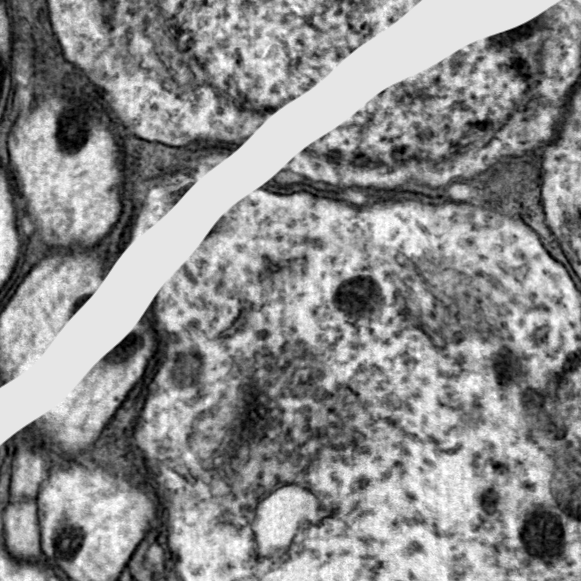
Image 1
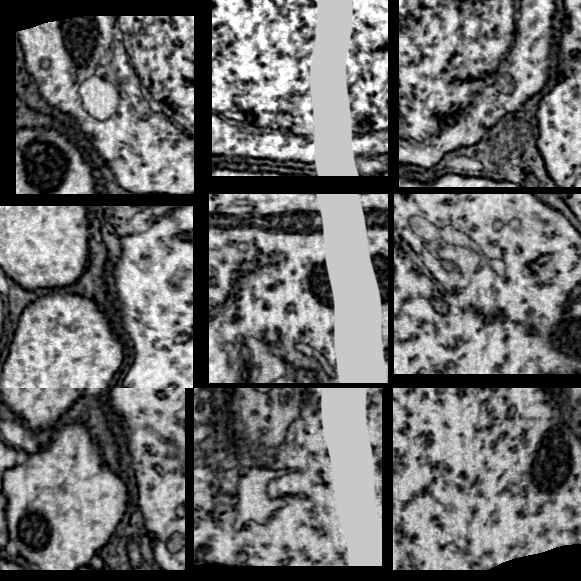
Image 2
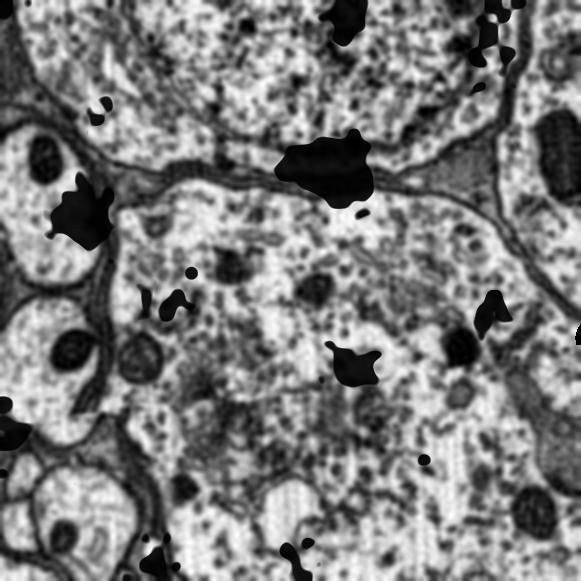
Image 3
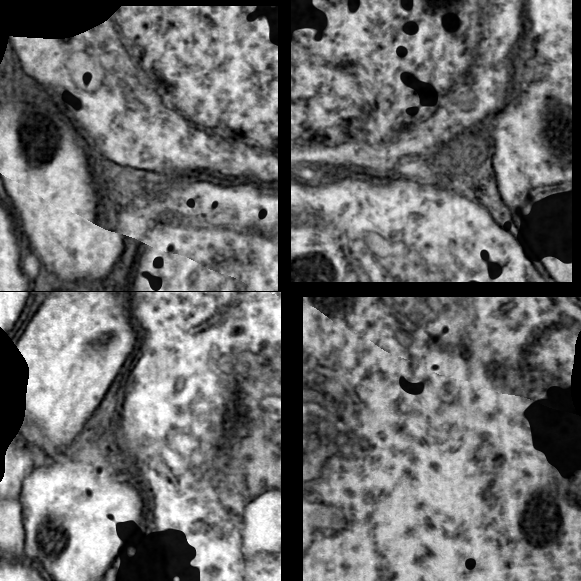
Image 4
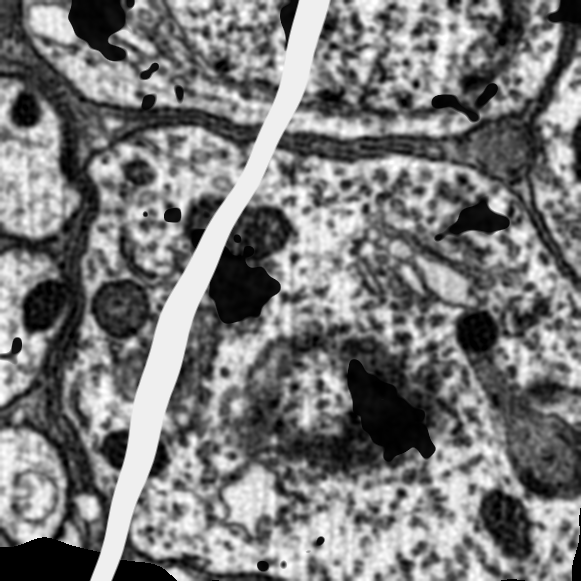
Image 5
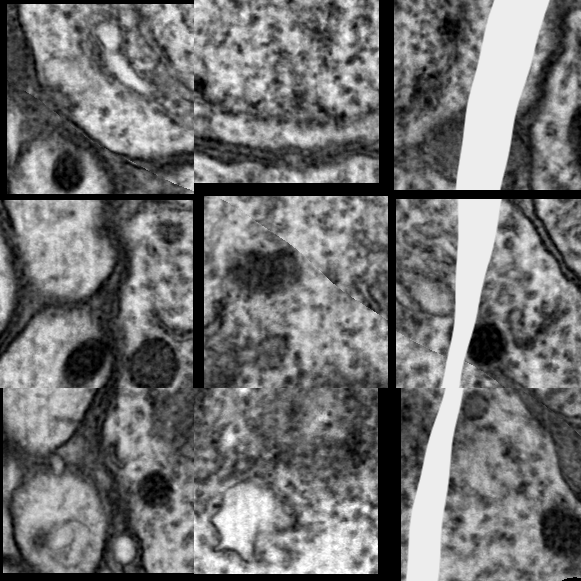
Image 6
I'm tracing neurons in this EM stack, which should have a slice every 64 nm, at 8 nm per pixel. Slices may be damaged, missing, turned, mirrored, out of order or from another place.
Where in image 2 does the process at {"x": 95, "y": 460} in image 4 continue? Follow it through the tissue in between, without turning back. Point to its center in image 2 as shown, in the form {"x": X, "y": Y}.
{"x": 62, "y": 509}

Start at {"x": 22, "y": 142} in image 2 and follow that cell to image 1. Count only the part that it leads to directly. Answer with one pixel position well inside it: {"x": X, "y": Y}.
{"x": 68, "y": 163}

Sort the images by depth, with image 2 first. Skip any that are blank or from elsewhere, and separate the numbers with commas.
2, 4, 1, 3, 6, 5

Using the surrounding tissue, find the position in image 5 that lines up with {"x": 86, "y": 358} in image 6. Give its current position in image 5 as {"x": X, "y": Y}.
{"x": 49, "y": 293}

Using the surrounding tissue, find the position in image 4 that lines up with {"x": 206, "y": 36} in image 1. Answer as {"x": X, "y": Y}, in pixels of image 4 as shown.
{"x": 173, "y": 59}

